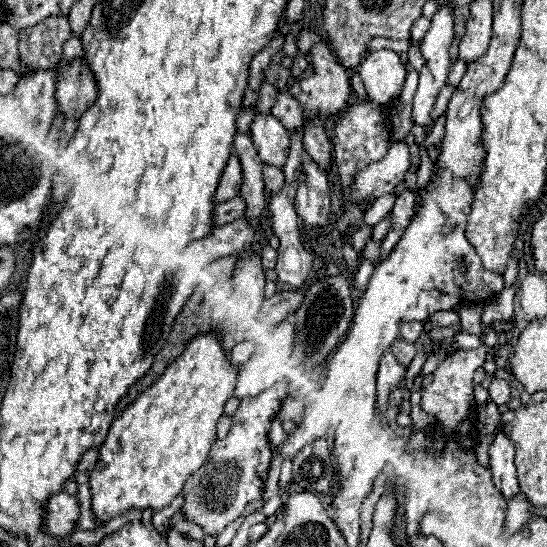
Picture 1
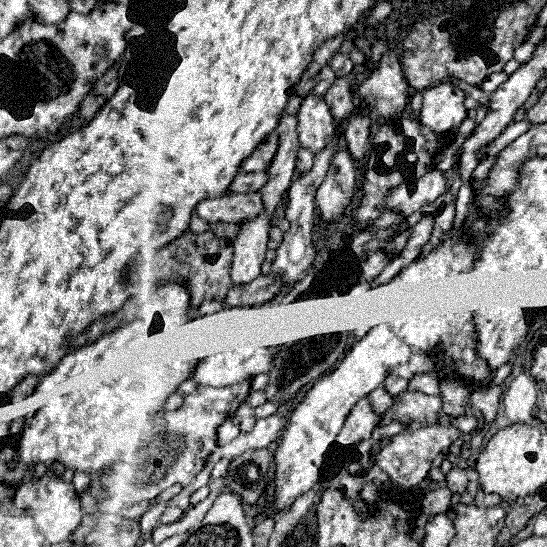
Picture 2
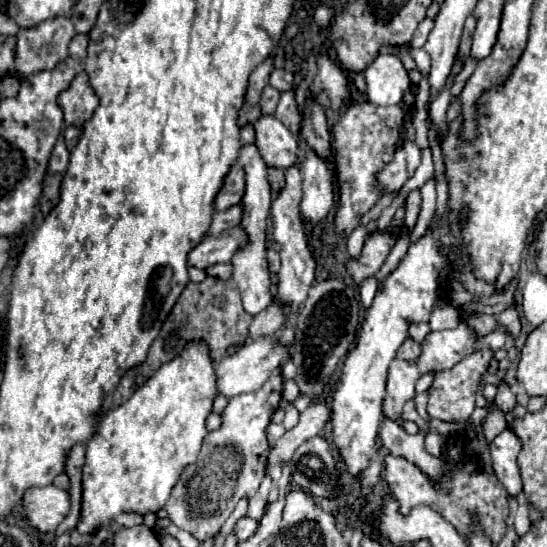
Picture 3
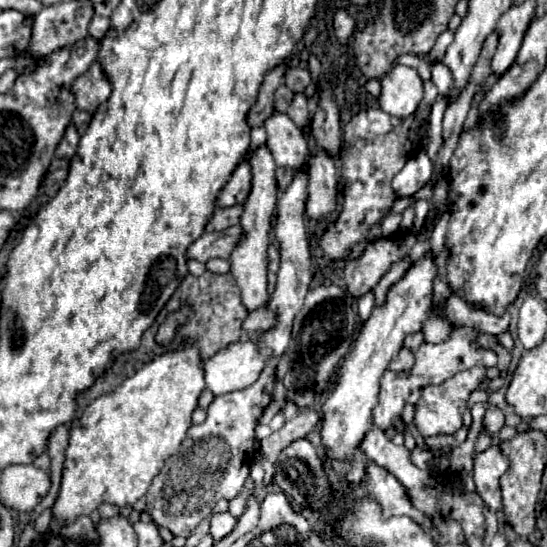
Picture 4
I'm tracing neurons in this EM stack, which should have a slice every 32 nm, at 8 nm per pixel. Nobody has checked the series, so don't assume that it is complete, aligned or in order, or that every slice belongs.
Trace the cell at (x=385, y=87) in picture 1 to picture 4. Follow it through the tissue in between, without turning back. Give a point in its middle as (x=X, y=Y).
(x=401, y=90)

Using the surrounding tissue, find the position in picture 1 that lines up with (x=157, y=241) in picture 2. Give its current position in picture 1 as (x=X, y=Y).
(x=174, y=308)

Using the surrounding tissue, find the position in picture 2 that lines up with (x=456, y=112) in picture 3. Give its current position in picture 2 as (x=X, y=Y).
(x=497, y=159)

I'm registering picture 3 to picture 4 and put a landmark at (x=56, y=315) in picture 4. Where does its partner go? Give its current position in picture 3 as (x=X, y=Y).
(x=60, y=334)

